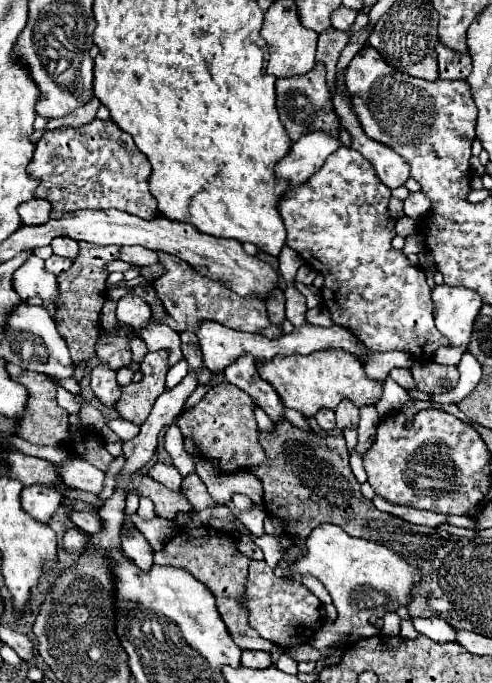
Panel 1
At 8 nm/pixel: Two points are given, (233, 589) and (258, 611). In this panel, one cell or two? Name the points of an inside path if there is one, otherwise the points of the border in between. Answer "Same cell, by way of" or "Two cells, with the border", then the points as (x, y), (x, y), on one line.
Two cells, with the border (250, 560), (245, 592), (244, 596), (240, 598), (240, 604), (248, 612), (249, 627), (252, 627), (263, 639), (271, 641), (274, 645)

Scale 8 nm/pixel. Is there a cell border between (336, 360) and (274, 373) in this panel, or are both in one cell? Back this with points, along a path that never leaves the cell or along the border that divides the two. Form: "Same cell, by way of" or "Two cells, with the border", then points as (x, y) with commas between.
Same cell, by way of (302, 378)

